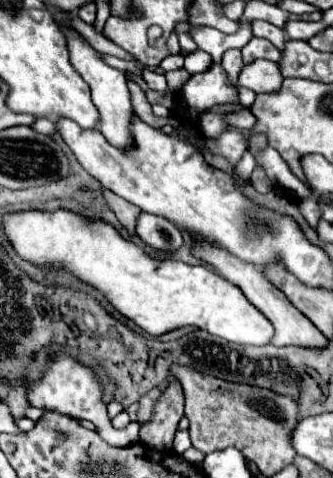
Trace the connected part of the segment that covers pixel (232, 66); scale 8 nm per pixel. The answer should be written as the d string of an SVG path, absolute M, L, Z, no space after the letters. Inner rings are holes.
M229 49L225 55L223 55L223 69L227 71L229 79L235 81L237 85L237 75L243 67L243 57L241 57L241 49Z

